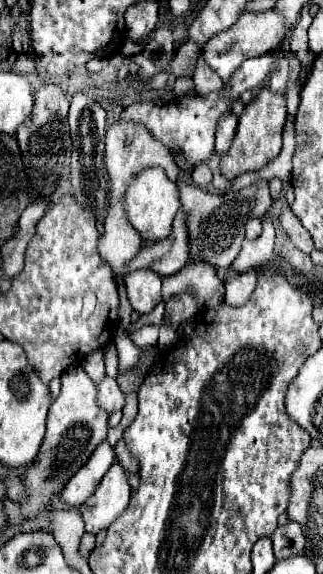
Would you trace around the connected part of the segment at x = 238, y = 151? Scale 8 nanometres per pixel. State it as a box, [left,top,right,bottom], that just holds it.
[221,87,287,179]

